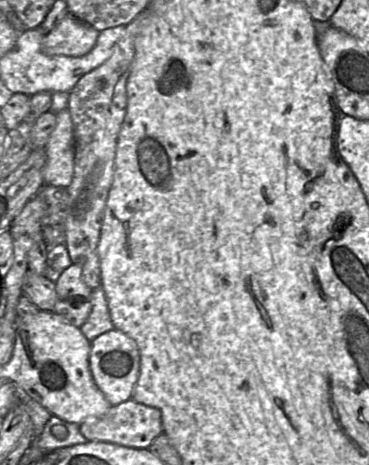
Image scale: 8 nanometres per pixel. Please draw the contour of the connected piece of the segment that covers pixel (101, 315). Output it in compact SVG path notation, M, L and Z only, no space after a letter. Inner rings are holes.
M102 286L92 291L92 309L84 324L80 327L85 337L92 342L99 335L114 329L107 299Z

